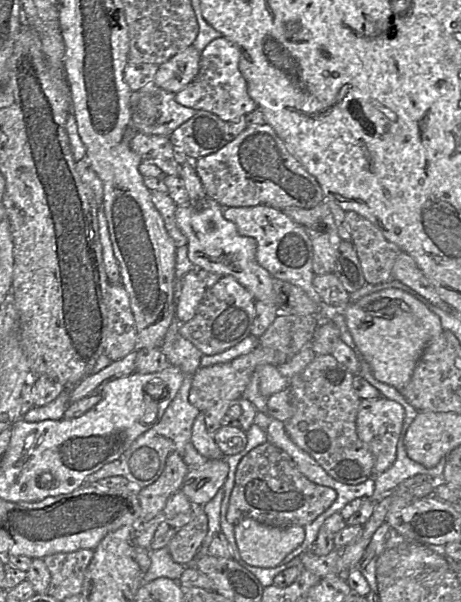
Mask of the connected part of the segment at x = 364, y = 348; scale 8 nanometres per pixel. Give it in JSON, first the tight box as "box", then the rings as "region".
{"box":[341,288,443,391],"region":[[[396,288],[369,294],[341,310],[359,352],[359,362],[364,359],[376,380],[399,391],[409,383],[426,346],[443,331],[440,317],[427,302]]]}

